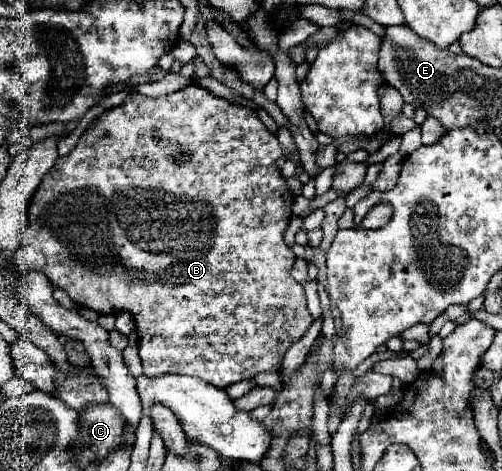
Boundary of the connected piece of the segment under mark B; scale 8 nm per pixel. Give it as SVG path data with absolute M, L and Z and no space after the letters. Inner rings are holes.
M191 84L183 90L171 92L161 98L147 98L143 94L131 94L123 104L103 112L95 124L83 132L77 146L67 154L59 156L49 176L45 176L35 190L33 198L27 202L25 212L25 232L23 232L23 250L17 252L19 270L31 272L41 270L55 288L65 290L77 306L85 306L99 314L129 312L135 318L135 328L139 336L139 356L143 360L145 376L159 376L165 372L197 376L217 388L225 388L233 382L253 380L261 372L279 372L283 356L291 344L295 344L313 324L313 318L307 310L307 300L303 286L291 278L291 266L295 254L285 242L285 228L291 220L293 194L285 190L285 180L279 174L275 162L283 156L279 140L267 126L259 120L257 112L231 104L225 98L217 98L205 88ZM175 152L187 152L187 160L179 162Z

